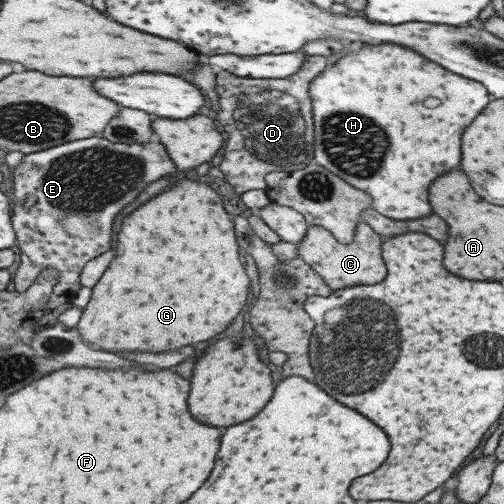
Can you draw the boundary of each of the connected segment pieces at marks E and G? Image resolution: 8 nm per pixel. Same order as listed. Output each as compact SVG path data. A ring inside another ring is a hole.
M95 136L25 155L21 163L11 170L16 198L12 208L12 221L20 250L20 264L13 280L15 291L27 291L44 271L57 268L59 283L55 285L48 308L52 310L71 303L81 290L81 274L85 265L111 250L115 218L125 206L133 202L133 198L141 196L141 184L145 190L147 184L175 174L178 170L167 147L157 139L145 144L125 144L111 142L104 136Z
M192 175L177 182L177 186L125 218L117 240L117 256L99 284L92 288L90 301L82 311L77 330L85 342L99 350L171 352L213 340L233 324L249 300L251 278L241 262L235 224L229 218L221 196Z

